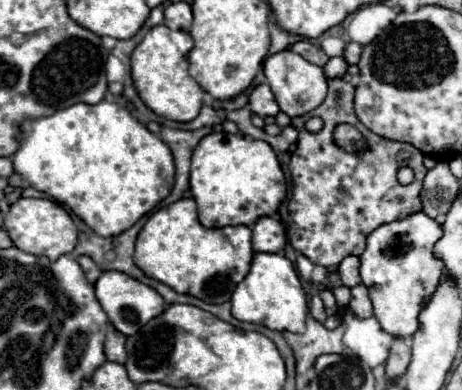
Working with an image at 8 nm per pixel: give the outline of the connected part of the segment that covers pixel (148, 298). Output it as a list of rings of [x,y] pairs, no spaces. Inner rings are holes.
[[[118,270],[102,272],[102,276],[96,280],[94,288],[96,288],[96,298],[102,304],[104,312],[108,314],[110,322],[114,324],[116,330],[120,330],[126,336],[136,334],[144,324],[148,324],[152,318],[156,318],[156,314],[164,312],[164,298],[160,298],[160,294],[156,290],[152,290],[150,286],[130,278],[124,272],[118,272]]]

